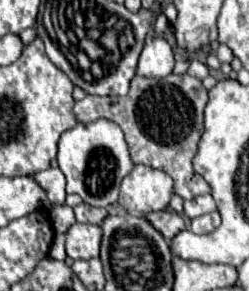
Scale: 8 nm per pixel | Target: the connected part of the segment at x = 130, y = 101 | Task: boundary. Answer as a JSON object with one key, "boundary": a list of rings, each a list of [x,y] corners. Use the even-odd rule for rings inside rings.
{"boundary":[[[170,73],[164,79],[148,79],[148,77],[136,75],[132,79],[128,95],[124,95],[124,97],[86,95],[82,101],[76,101],[74,115],[82,123],[90,123],[90,121],[96,121],[100,117],[106,117],[106,119],[118,123],[126,135],[126,143],[130,147],[130,155],[132,155],[134,165],[142,163],[142,165],[166,171],[174,179],[174,193],[180,195],[182,199],[194,199],[198,195],[210,193],[210,185],[202,179],[202,175],[194,173],[194,167],[192,167],[192,159],[198,151],[198,141],[202,137],[202,131],[204,131],[204,107],[206,107],[206,103],[208,103],[208,91],[204,89],[202,81],[196,77],[190,77],[188,73],[184,73],[184,75]]]}

